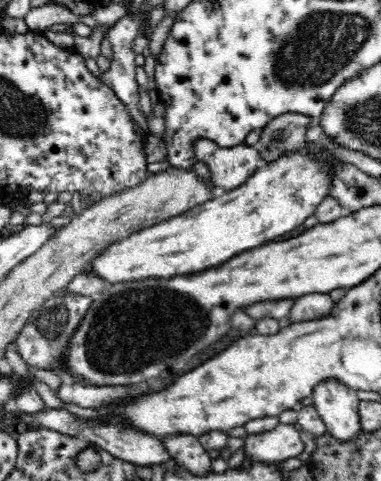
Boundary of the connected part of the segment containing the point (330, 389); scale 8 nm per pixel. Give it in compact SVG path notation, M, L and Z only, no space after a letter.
M338 379L318 382L311 395L313 406L327 431L339 440L352 440L362 433L357 392Z

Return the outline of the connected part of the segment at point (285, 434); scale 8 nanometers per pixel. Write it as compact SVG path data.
M279 423L274 429L263 433L248 434L244 438L244 458L253 464L272 464L296 458L302 450L304 444L300 439L300 433L294 425Z

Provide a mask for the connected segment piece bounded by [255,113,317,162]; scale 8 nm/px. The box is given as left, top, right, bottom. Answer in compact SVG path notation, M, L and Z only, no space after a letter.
M281 114L262 129L260 140L255 144L262 160L272 161L288 151L298 150L306 142L306 132L310 124L315 124L312 117L302 114Z

